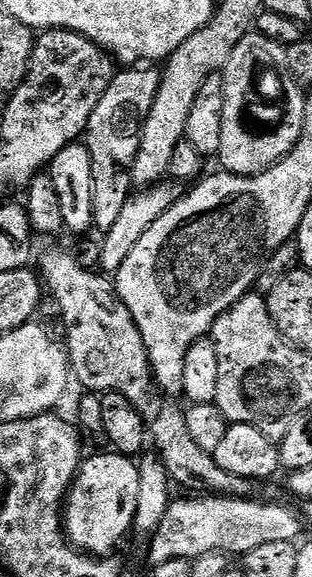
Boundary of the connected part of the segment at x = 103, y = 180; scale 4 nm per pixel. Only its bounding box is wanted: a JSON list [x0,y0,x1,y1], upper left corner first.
[83,67,161,235]

